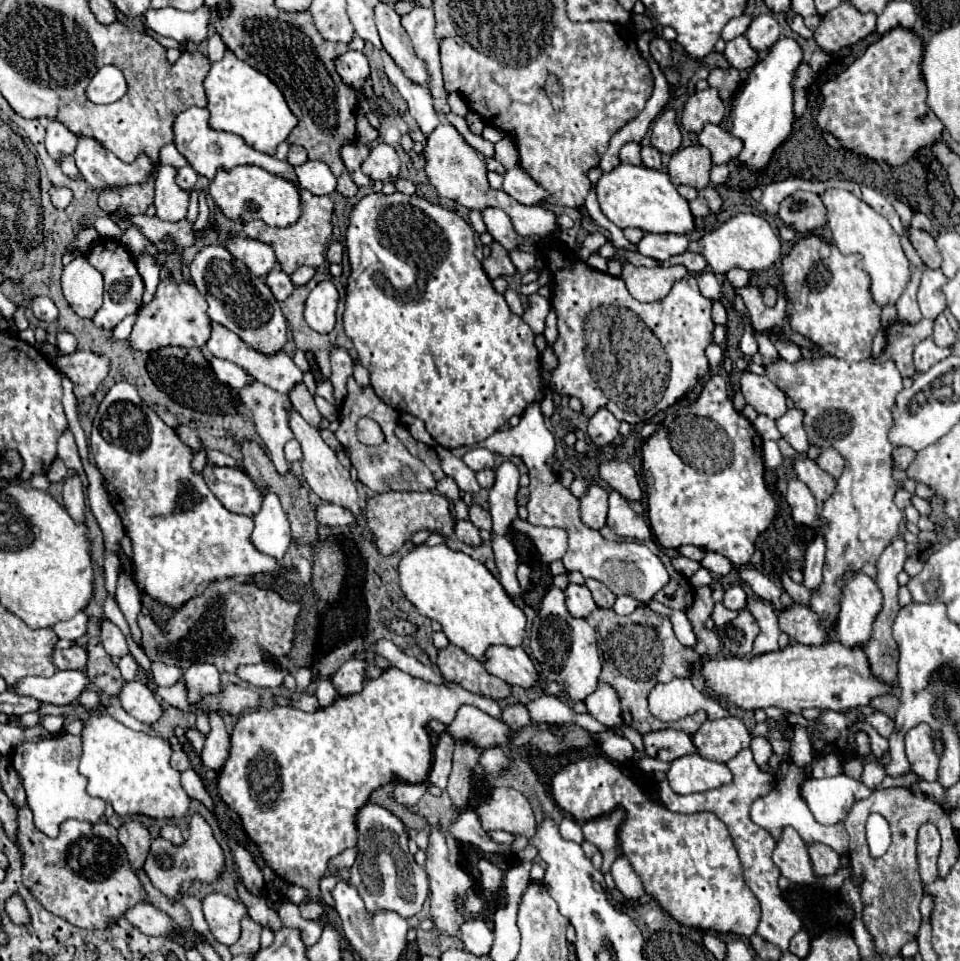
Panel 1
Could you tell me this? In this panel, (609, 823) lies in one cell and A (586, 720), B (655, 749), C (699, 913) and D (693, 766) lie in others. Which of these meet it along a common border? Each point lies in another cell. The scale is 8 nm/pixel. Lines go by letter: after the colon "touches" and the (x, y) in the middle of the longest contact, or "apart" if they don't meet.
A: apart
B: apart
C: touches (617, 827)
D: apart

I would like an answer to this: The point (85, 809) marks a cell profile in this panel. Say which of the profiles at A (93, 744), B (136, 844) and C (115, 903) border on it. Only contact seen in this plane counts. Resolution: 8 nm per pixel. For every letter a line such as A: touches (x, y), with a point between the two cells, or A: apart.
A: touches (84, 776)
B: apart
C: touches (60, 826)

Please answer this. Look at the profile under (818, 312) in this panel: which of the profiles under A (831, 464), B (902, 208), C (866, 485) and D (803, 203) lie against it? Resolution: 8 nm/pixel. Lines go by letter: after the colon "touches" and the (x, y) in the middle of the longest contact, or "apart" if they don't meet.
A: apart
B: apart
C: touches (847, 359)
D: touches (806, 233)

